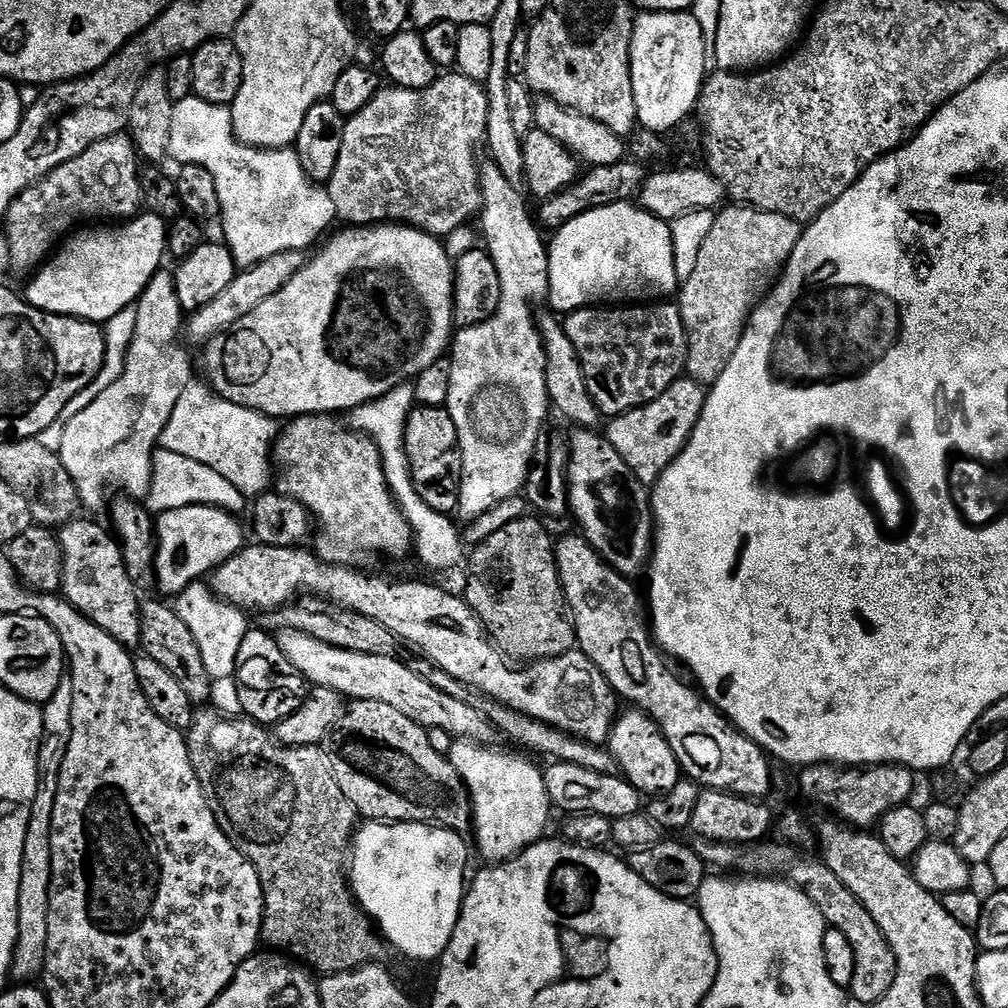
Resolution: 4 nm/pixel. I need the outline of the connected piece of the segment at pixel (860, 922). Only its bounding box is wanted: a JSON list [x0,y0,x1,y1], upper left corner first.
[695,840,898,1006]

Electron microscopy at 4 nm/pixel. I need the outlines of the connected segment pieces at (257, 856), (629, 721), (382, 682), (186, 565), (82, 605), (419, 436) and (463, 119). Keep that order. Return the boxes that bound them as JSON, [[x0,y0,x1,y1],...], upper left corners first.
[[186,710,386,974],[606,710,682,797],[278,632,494,746],[154,506,246,594],[59,518,142,650],[404,407,462,514],[326,74,488,238]]

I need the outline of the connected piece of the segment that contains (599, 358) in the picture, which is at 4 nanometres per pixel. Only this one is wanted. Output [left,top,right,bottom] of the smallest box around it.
[563,302,688,418]

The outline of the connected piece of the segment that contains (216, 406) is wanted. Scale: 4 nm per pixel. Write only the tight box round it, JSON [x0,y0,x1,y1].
[159,378,277,498]

